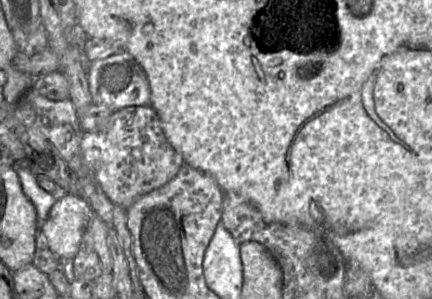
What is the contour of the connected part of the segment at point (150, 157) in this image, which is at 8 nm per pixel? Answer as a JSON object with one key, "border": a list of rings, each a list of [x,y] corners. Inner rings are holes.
{"border":[[[131,106],[112,113],[107,127],[100,132],[84,132],[80,144],[80,167],[90,173],[114,205],[128,209],[139,197],[171,180],[184,165],[180,153],[172,146],[151,106]]]}

